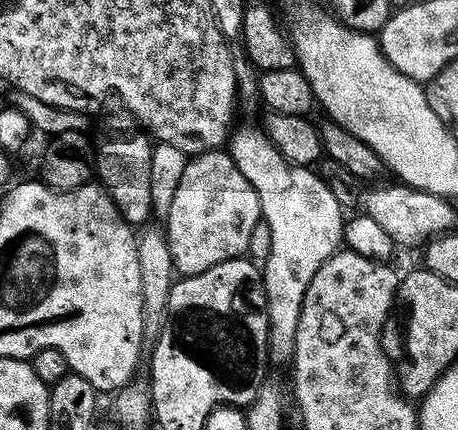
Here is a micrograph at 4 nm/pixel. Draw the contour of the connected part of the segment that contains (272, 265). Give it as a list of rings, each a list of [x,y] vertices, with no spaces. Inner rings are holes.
[[[237,125],[227,143],[238,172],[250,180],[258,192],[260,217],[270,228],[270,256],[262,263],[266,313],[268,316],[268,356],[273,363],[291,363],[298,336],[302,300],[314,272],[330,260],[344,242],[346,214],[340,211],[336,194],[319,178],[315,169],[299,166],[282,156],[268,139],[267,129]]]

